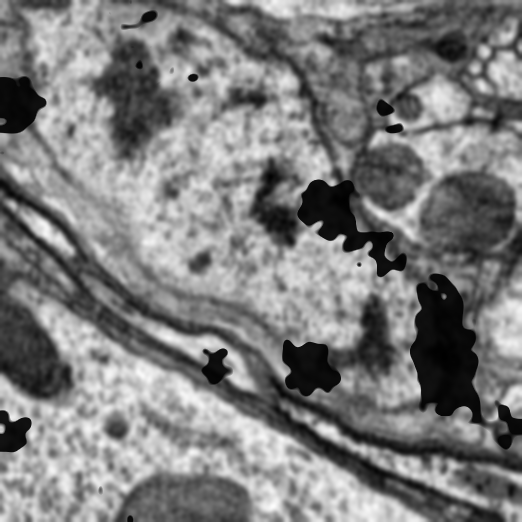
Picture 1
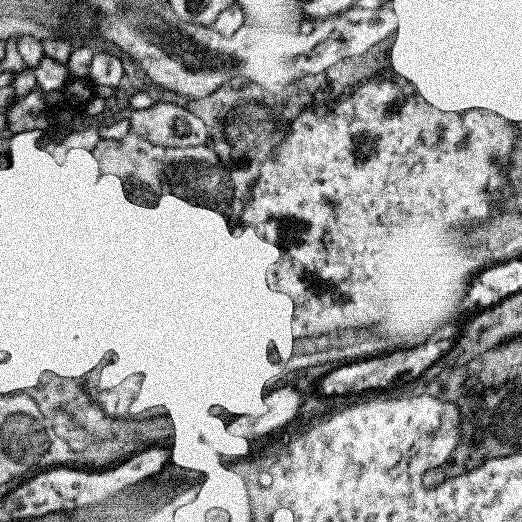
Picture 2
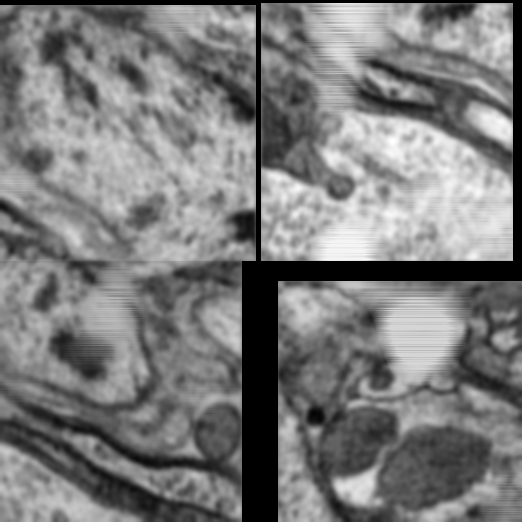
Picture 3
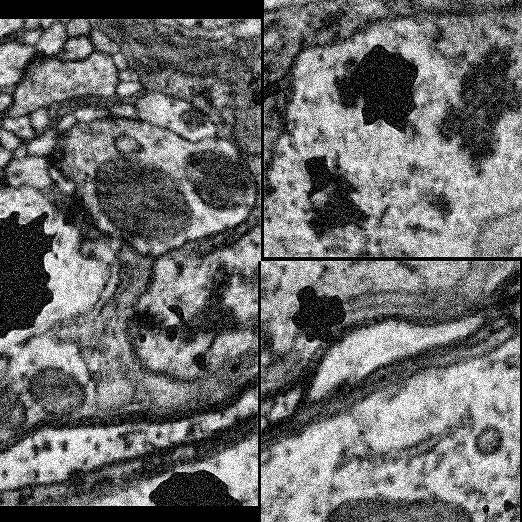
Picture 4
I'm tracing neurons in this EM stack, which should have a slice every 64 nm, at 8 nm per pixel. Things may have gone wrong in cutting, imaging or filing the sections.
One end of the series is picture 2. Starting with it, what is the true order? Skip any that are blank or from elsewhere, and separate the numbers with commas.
2, 3, 4, 1

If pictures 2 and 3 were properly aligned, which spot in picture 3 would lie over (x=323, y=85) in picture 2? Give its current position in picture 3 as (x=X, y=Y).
(x=202, y=64)

